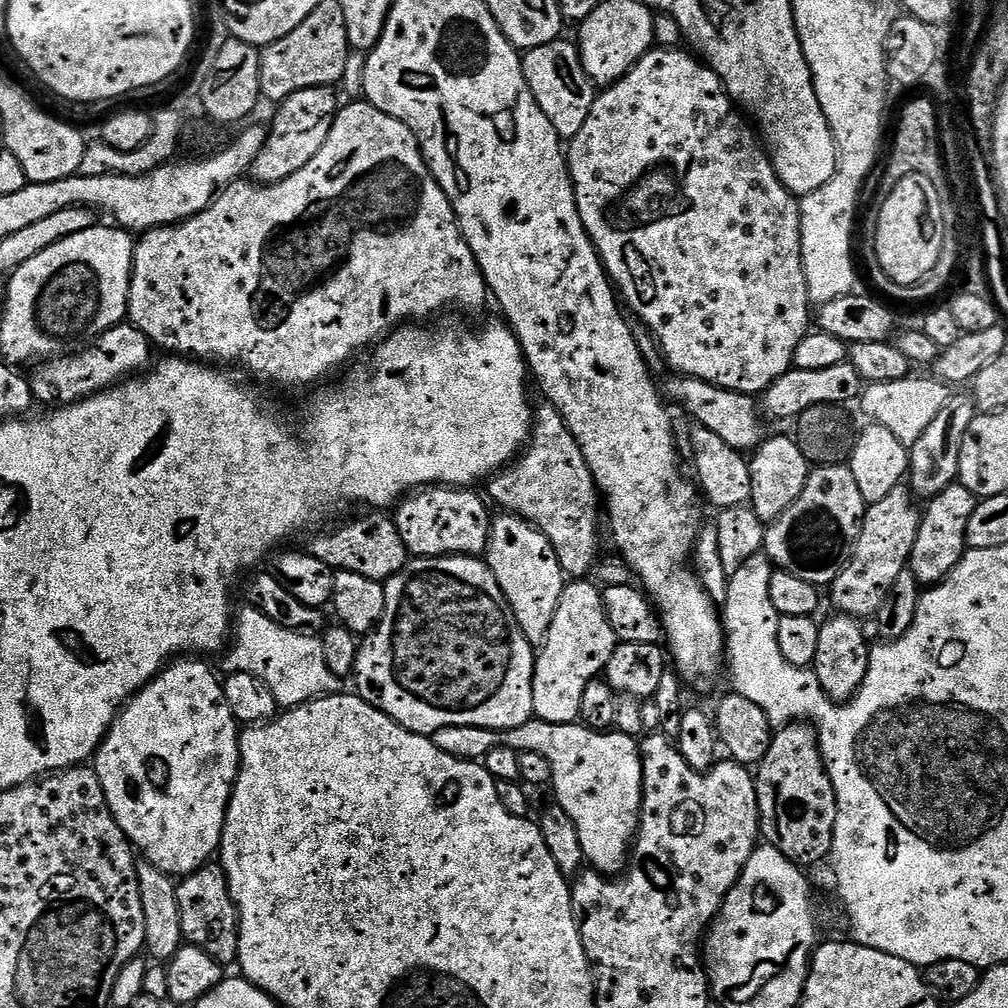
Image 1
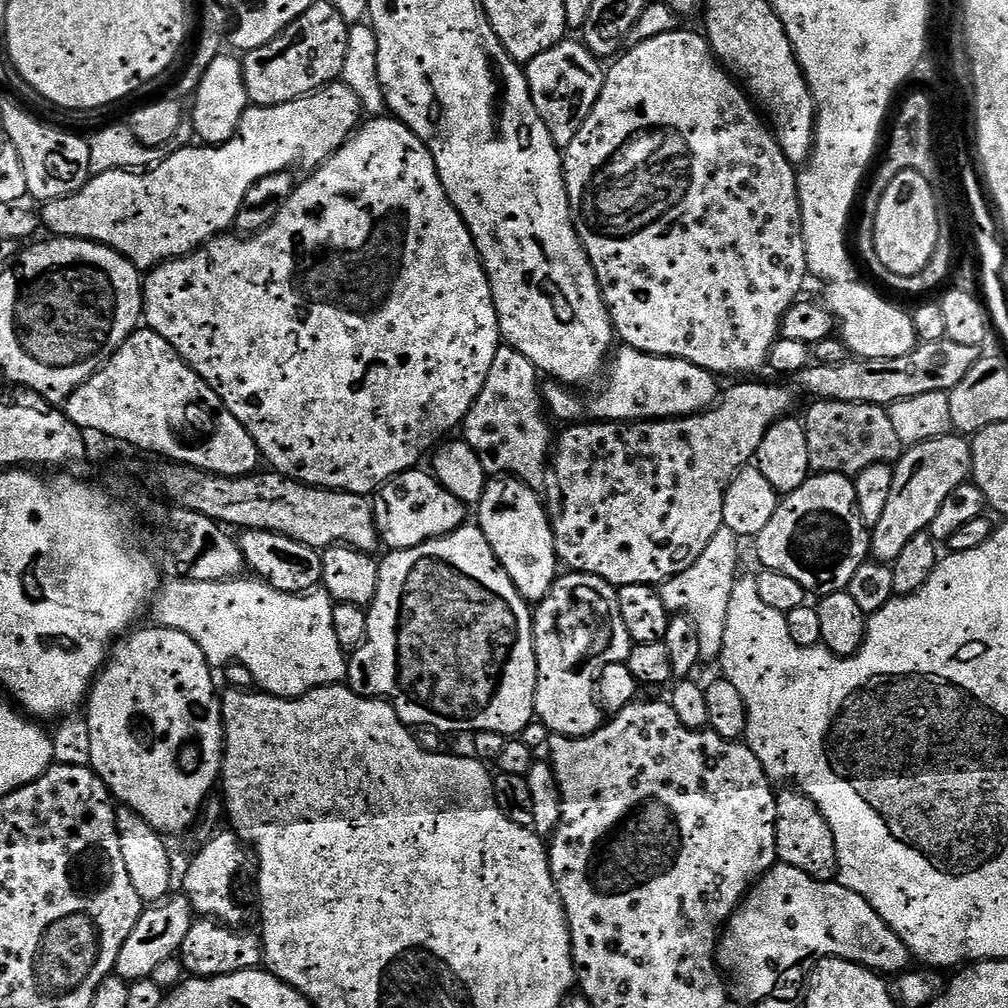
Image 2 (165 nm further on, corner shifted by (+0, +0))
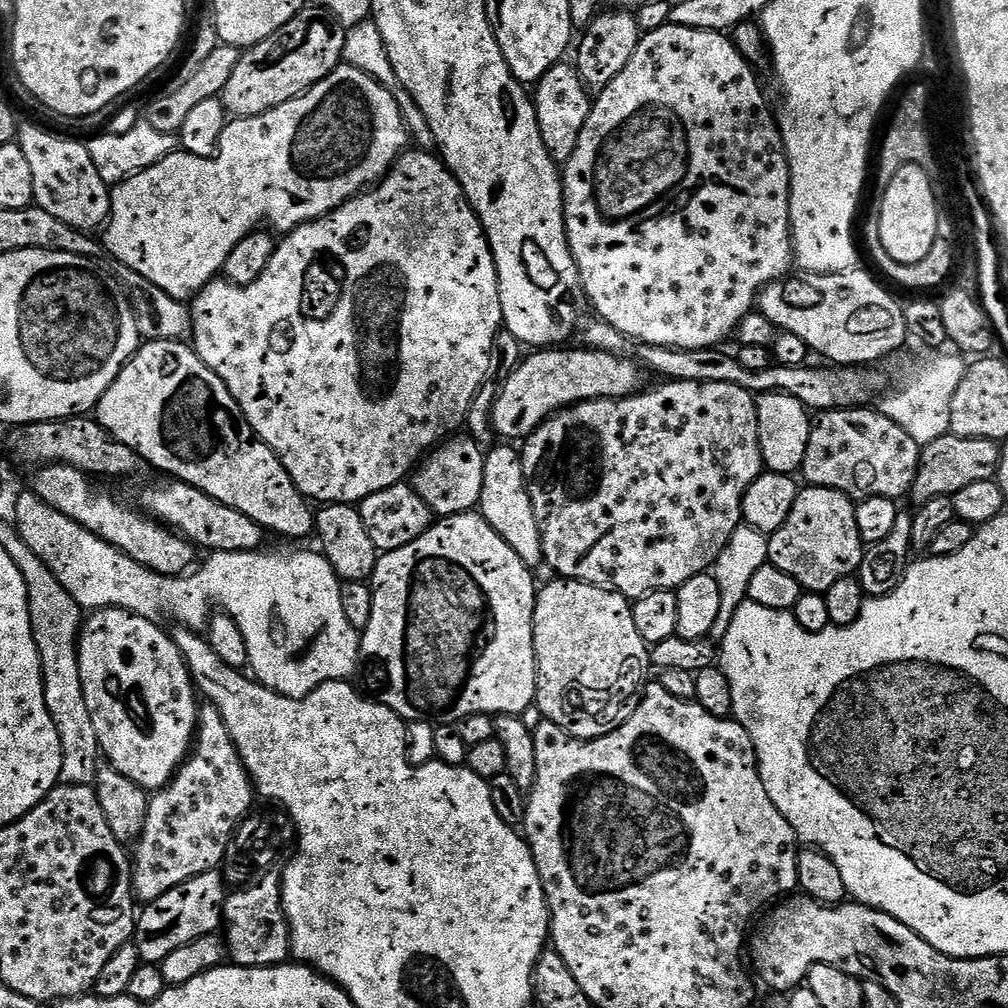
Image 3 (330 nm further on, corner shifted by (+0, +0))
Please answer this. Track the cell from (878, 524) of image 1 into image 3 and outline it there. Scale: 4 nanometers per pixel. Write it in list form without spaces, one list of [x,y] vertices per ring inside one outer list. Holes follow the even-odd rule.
[[[951,434],[923,445],[920,469],[914,478],[911,499],[916,499],[915,503],[922,505],[939,496],[953,497],[958,490],[971,486],[974,482],[995,480],[1000,465],[1000,449],[1001,445],[994,440],[962,438]]]

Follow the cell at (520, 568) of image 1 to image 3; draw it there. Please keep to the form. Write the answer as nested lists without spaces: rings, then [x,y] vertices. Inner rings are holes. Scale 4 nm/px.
[[[493,447],[485,455],[485,473],[482,477],[481,498],[478,511],[484,517],[486,523],[494,526],[494,530],[522,558],[527,568],[539,569],[544,564],[544,551],[542,550],[542,534],[538,530],[538,522],[534,518],[534,506],[530,502],[528,493],[529,477],[526,475],[524,462],[519,451],[515,447]]]

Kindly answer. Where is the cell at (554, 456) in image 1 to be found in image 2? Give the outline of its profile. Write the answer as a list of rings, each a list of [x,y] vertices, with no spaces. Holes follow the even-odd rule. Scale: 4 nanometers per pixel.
[[[501,346],[494,354],[490,374],[486,374],[482,394],[478,394],[478,398],[466,414],[462,425],[462,433],[464,432],[462,440],[473,448],[489,477],[513,476],[515,480],[521,480],[523,484],[529,484],[532,488],[540,490],[543,489],[544,479],[549,479],[550,476],[549,457],[554,452],[554,432],[552,436],[551,426],[553,427],[546,415],[542,395],[541,373],[534,366],[534,362],[526,358],[526,354],[522,354],[516,348]]]

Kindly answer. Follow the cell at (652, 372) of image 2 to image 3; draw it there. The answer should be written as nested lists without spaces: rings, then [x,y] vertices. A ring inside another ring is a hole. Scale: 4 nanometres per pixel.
[[[553,346],[543,350],[533,351],[533,356],[525,355],[520,365],[509,374],[499,385],[496,400],[492,404],[492,431],[497,437],[505,436],[505,441],[523,442],[531,436],[532,431],[539,428],[545,420],[561,412],[564,408],[571,408],[574,404],[581,404],[587,400],[617,400],[623,396],[633,396],[641,391],[640,375],[642,369],[634,360],[624,356],[614,356],[598,351],[596,348],[583,346]]]

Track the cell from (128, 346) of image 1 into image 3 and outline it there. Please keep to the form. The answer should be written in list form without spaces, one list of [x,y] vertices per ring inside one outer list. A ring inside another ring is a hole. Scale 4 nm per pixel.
[[[149,340],[141,343],[132,359],[102,394],[94,409],[94,419],[118,442],[138,452],[145,465],[169,472],[179,483],[202,490],[210,498],[246,514],[269,533],[300,540],[314,532],[314,512],[309,501],[294,486],[290,474],[270,449],[261,444],[246,422],[238,402],[226,390],[226,382],[198,358],[187,343],[179,340]]]

